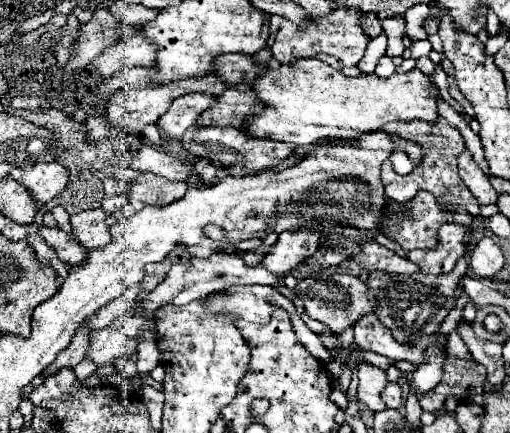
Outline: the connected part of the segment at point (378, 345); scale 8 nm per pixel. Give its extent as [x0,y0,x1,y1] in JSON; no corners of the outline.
[354,314,432,364]

